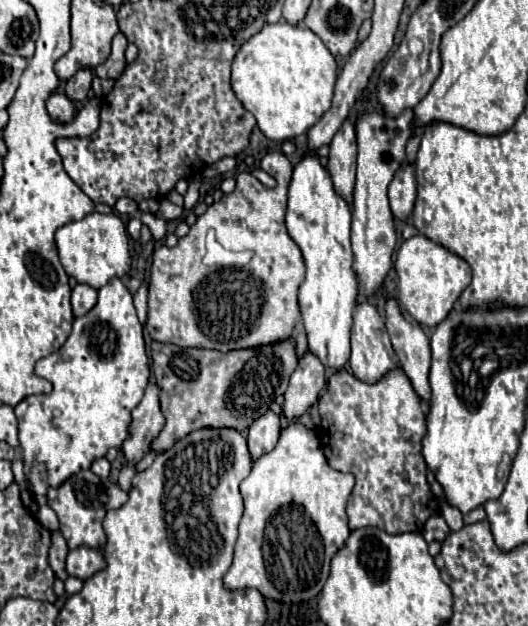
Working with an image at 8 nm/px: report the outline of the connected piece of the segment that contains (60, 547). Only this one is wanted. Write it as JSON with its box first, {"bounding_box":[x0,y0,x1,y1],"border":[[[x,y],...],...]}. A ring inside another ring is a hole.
{"bounding_box":[49,532,69,580],"border":[[[55,532],[51,540],[53,542],[51,542],[51,550],[49,550],[49,564],[51,564],[51,568],[59,580],[67,580],[69,574],[65,570],[65,558],[67,558],[69,548],[67,548],[61,532]]]}

